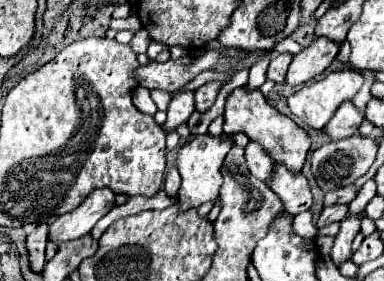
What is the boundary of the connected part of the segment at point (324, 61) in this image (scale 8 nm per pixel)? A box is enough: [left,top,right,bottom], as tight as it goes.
[287,38,339,84]

